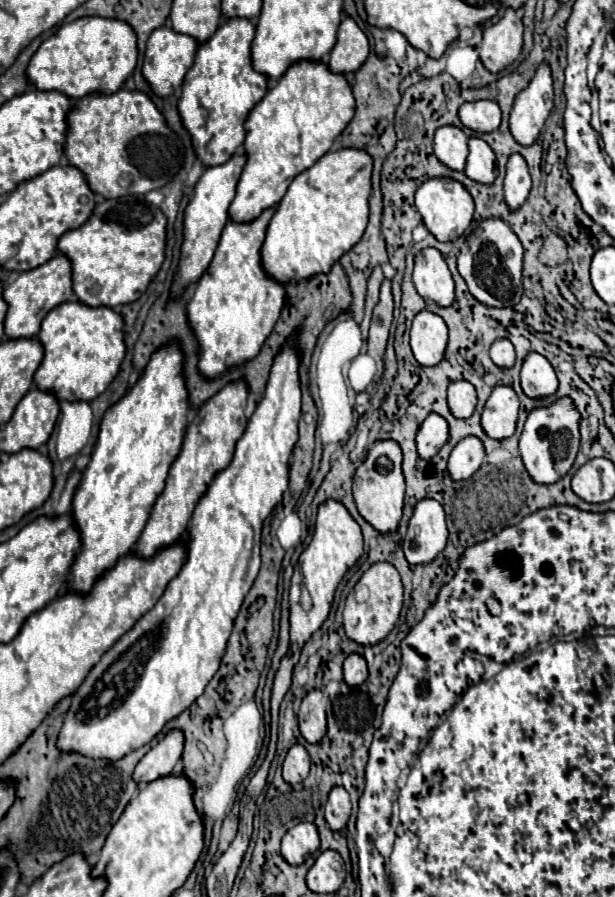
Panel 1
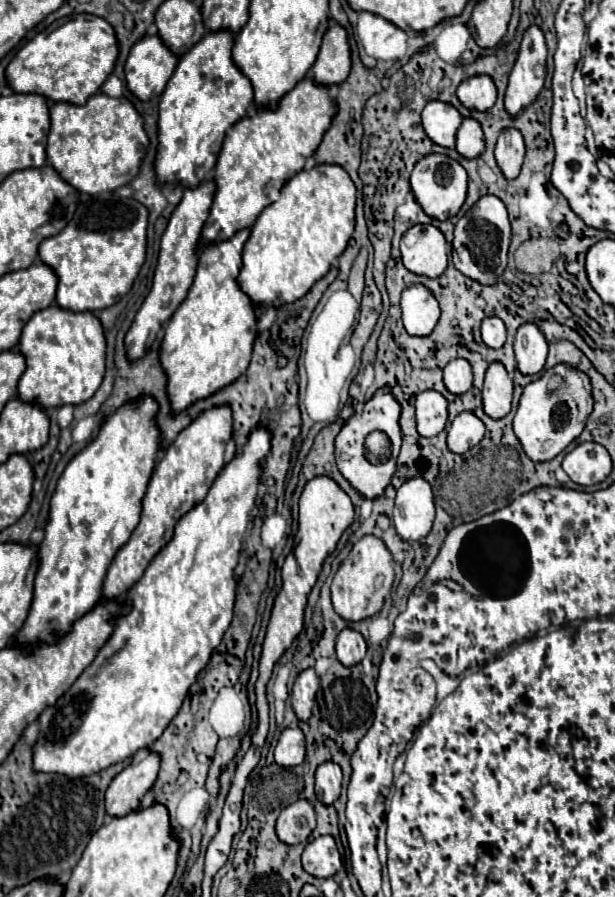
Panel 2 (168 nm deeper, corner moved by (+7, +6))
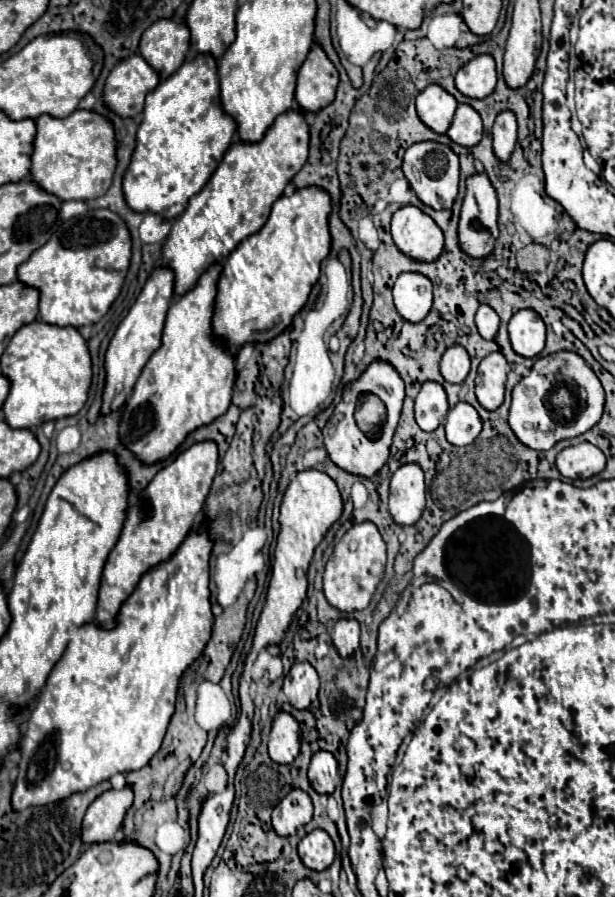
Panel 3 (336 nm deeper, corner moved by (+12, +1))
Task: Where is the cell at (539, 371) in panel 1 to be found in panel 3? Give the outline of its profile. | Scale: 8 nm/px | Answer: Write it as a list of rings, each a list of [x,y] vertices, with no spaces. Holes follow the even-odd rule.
[[[532,309],[518,311],[508,323],[508,333],[512,349],[520,357],[534,359],[544,349],[546,325]]]

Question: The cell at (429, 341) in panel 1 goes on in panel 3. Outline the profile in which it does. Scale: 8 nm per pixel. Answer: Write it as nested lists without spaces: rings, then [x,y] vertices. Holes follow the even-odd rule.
[[[402,273],[394,283],[396,311],[408,323],[420,323],[432,309],[432,283],[424,275]]]

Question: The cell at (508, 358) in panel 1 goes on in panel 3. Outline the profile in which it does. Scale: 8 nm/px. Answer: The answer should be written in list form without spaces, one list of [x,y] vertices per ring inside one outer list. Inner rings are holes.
[[[482,305],[476,313],[476,327],[478,327],[478,333],[482,335],[482,339],[492,341],[498,333],[498,325],[500,325],[500,319],[498,319],[496,311],[488,305]]]

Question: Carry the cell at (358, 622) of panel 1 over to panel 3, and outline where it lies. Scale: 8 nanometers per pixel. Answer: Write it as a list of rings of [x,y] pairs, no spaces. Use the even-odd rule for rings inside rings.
[[[370,521],[354,525],[350,531],[346,531],[346,535],[334,547],[334,553],[326,563],[324,591],[326,591],[328,603],[342,613],[366,609],[376,593],[376,587],[384,577],[384,567],[386,567],[386,545],[376,525]]]

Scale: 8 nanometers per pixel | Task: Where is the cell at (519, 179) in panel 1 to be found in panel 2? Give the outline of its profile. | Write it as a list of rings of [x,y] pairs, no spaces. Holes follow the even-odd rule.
[[[517,128],[501,130],[497,146],[495,146],[495,158],[497,158],[497,164],[503,170],[505,178],[517,178],[523,158],[525,158],[523,136]]]

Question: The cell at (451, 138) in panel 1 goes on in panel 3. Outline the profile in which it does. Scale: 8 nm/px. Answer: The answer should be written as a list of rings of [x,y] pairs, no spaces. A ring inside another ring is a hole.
[[[428,85],[416,97],[416,113],[420,121],[438,135],[444,135],[452,125],[456,107],[456,99],[438,85]]]

